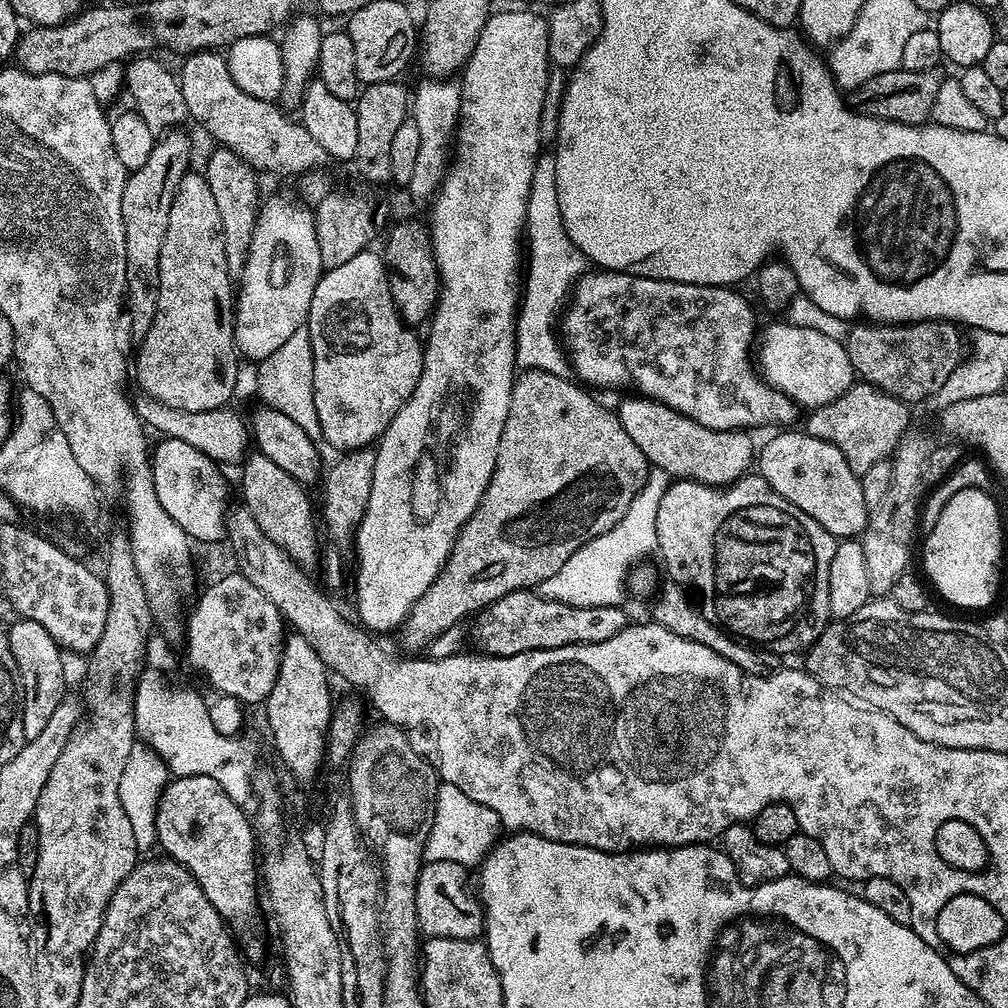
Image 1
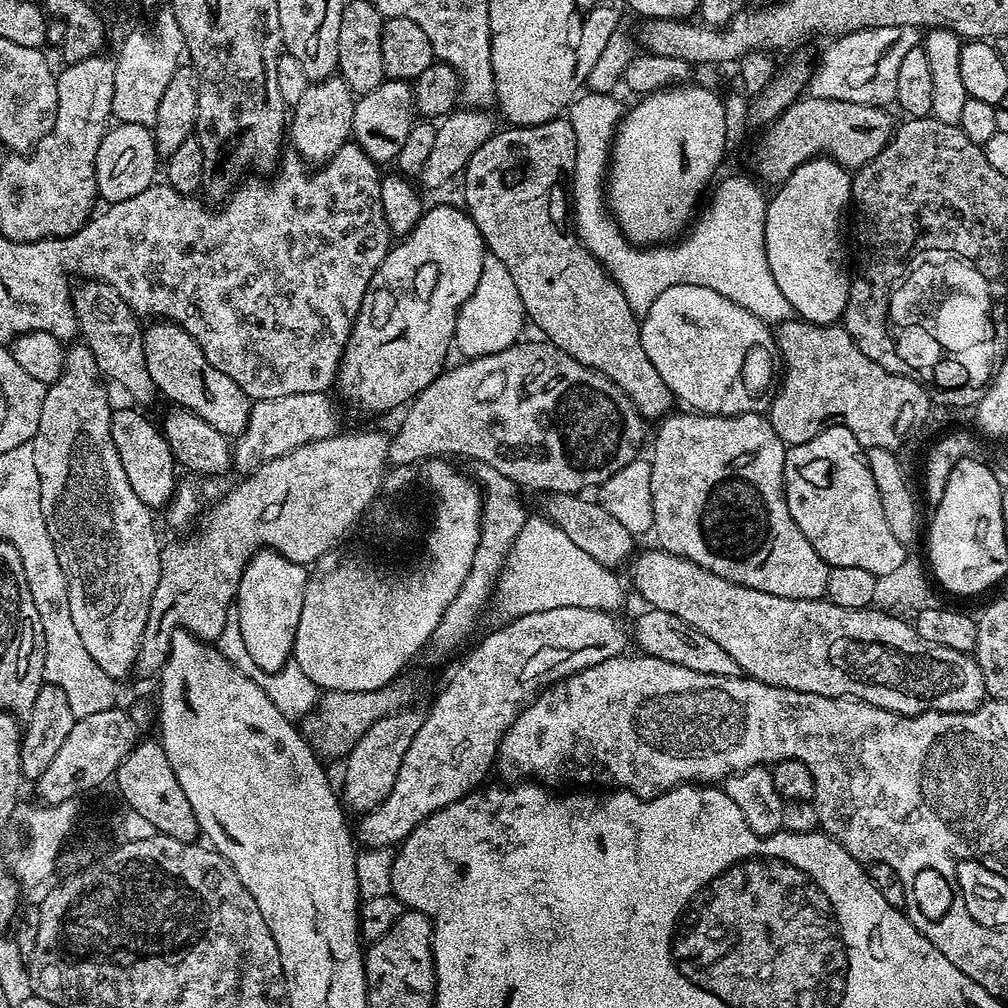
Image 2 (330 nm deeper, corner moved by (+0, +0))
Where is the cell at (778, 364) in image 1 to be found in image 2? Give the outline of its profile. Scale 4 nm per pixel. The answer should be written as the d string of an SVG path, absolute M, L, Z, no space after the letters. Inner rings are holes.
M679 284L678 286L670 286L656 299L654 306L652 306L640 320L640 337L642 338L642 346L650 358L650 362L654 362L654 368L658 370L658 374L662 374L662 380L666 382L668 389L672 391L673 397L675 397L679 403L681 400L684 406L687 406L689 409L709 416L741 416L747 412L759 412L764 414L771 408L772 397L774 395L774 381L778 376L777 365L776 368L772 365L772 356L774 360L773 329L769 327L765 321L758 319L753 312L740 306L738 302L734 302L730 298L718 294L718 290L710 290L701 284Z

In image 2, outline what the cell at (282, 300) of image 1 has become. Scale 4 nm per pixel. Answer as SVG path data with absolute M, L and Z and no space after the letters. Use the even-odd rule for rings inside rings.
M339 74L328 80L309 83L306 94L298 98L290 112L290 140L296 143L295 151L301 160L312 166L323 166L343 144L349 143L356 101L352 87Z

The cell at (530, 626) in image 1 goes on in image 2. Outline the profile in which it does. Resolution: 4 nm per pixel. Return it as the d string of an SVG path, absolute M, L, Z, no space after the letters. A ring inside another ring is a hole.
M649 607L633 624L630 624L630 636L641 653L653 656L659 660L665 660L678 666L686 666L690 670L698 670L698 674L714 674L715 676L741 675L738 662L714 638L706 638L702 630L690 628L682 618L678 618L669 612L663 612L654 607Z

